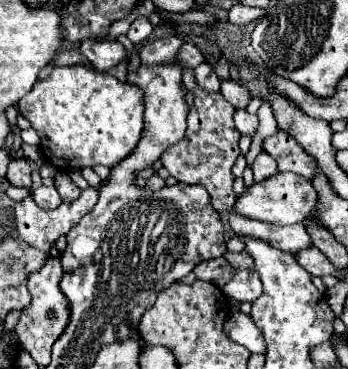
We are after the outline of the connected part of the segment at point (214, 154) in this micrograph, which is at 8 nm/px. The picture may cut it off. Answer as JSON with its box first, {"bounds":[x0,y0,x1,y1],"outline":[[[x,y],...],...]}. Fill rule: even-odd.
{"bounds":[160,69,240,213],"outline":[[[192,69],[184,71],[184,85],[188,87],[188,91],[194,93],[194,107],[188,115],[188,129],[180,143],[168,147],[162,153],[160,161],[176,181],[188,185],[204,185],[206,191],[210,193],[212,207],[220,213],[226,213],[236,203],[236,193],[232,189],[234,185],[232,165],[240,155],[238,147],[240,133],[236,131],[232,121],[234,107],[224,99],[222,93],[208,93],[198,89],[194,83]]]}

